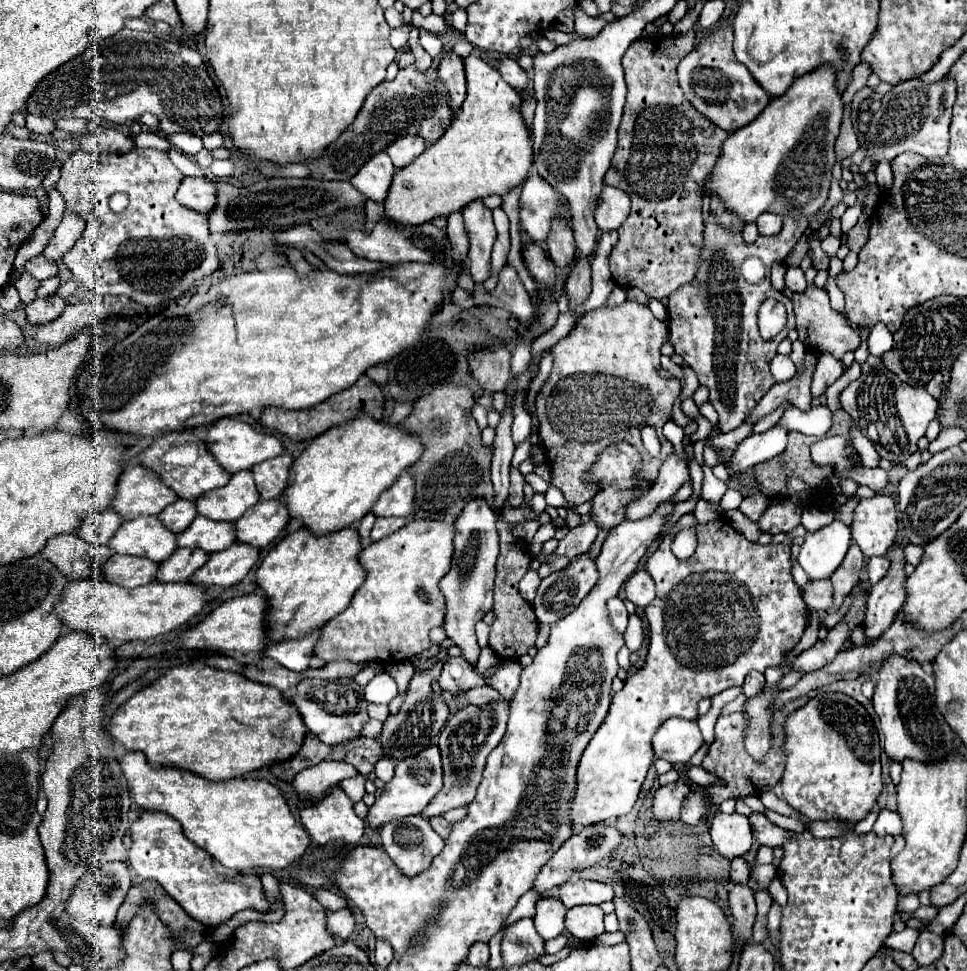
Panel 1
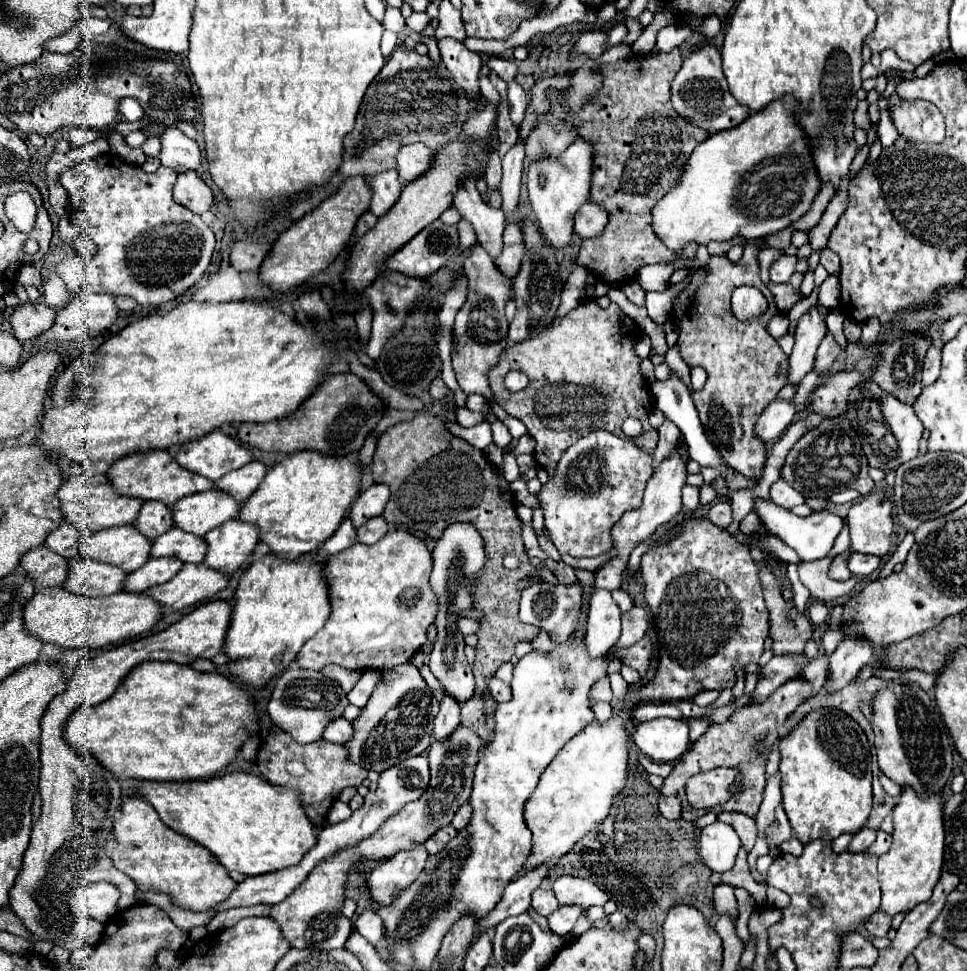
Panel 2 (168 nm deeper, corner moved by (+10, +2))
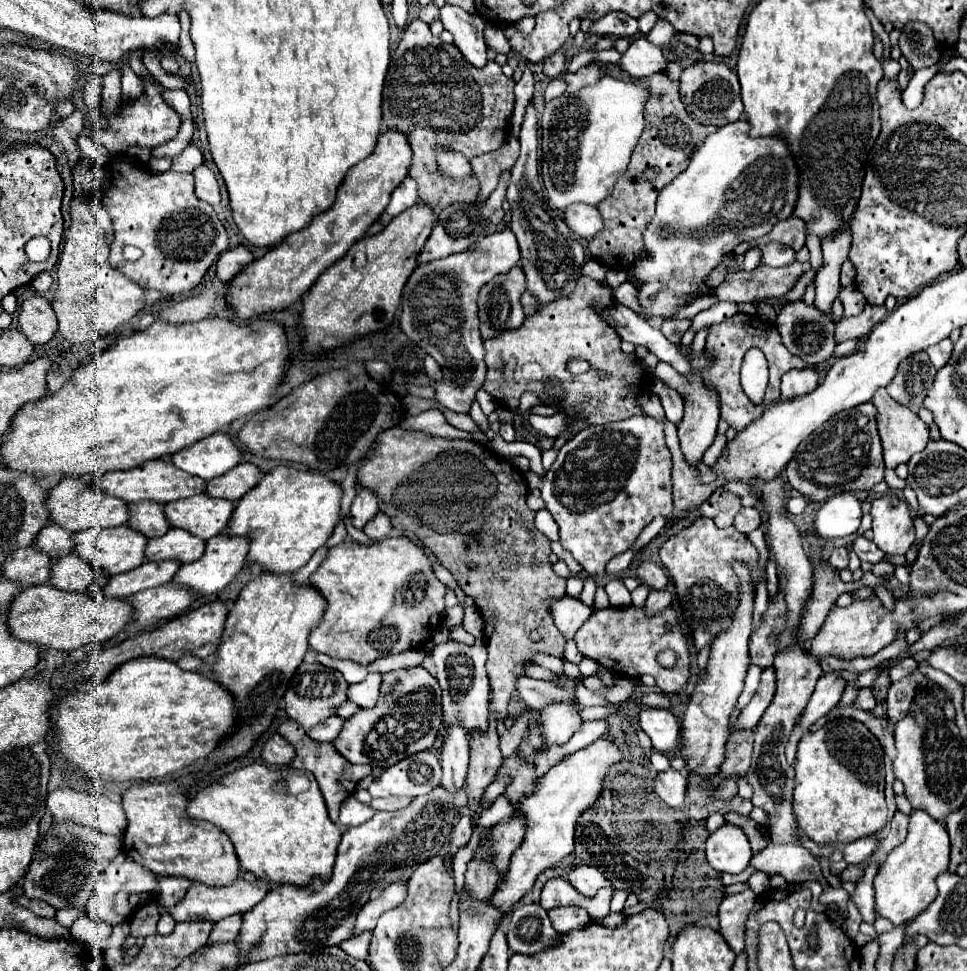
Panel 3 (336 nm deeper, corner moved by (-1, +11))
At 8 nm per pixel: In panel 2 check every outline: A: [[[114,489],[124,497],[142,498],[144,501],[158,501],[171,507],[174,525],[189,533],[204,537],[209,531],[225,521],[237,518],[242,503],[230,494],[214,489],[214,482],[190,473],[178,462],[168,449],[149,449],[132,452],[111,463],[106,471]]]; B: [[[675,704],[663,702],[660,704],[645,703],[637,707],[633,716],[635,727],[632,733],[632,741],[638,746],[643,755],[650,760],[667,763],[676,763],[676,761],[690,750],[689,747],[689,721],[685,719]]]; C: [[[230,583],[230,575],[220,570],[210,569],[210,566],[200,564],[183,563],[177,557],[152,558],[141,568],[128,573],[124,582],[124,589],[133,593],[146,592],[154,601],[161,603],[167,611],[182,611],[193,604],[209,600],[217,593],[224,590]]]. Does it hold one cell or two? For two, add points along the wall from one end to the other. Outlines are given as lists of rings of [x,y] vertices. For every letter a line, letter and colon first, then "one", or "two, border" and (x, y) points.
A: two, border (213, 487), (184, 495), (171, 507)
B: two, border (681, 717), (659, 716), (635, 723)
C: two, border (184, 563), (172, 577), (162, 583), (149, 587), (145, 591)

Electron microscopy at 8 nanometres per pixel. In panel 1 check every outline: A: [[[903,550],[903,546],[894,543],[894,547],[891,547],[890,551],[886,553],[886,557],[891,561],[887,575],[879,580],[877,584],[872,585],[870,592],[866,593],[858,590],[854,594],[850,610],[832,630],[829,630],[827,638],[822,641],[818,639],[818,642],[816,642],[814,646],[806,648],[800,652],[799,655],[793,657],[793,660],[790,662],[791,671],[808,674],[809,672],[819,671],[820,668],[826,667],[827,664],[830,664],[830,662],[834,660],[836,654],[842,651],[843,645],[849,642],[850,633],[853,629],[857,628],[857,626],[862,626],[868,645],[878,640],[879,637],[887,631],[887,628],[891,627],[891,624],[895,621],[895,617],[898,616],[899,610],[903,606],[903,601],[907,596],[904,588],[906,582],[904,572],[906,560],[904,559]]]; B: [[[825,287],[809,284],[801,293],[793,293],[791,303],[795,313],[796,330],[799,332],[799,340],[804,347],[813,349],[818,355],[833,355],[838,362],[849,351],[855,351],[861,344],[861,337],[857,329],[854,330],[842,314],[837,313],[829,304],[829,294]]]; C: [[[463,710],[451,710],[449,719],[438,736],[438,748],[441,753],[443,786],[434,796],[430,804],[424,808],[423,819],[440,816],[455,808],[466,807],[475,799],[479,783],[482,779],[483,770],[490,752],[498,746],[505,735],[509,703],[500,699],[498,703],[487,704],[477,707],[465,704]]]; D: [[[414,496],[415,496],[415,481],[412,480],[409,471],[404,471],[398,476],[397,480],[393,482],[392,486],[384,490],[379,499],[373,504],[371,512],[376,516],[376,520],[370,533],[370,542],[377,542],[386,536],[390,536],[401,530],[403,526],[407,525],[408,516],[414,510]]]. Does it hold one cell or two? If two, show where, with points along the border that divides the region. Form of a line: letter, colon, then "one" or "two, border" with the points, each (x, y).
A: two, border (868, 593), (865, 609), (862, 625)
B: one
C: one
D: two, border (376, 518), (380, 516), (399, 516), (405, 519)

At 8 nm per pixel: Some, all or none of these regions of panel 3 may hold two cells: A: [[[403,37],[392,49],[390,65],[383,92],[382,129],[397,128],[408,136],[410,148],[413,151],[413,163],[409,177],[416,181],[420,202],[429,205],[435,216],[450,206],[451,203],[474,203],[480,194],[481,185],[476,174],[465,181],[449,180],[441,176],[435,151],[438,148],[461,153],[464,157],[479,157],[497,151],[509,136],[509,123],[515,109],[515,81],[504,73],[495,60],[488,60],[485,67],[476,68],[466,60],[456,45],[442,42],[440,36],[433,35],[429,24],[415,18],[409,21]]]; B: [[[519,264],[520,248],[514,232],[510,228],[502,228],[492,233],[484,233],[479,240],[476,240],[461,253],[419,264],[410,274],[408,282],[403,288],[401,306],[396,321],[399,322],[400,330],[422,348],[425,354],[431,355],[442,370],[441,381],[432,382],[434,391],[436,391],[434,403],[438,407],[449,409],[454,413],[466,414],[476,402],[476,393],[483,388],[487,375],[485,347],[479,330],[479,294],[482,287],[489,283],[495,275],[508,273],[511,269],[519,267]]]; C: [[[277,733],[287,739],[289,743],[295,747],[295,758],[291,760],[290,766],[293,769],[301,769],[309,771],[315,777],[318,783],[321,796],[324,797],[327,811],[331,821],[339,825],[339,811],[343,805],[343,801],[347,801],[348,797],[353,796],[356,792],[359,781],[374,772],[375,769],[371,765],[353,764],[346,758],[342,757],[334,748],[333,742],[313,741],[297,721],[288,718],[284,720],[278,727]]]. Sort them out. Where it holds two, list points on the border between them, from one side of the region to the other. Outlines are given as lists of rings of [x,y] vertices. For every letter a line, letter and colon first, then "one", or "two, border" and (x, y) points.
A: one
B: one
C: one

